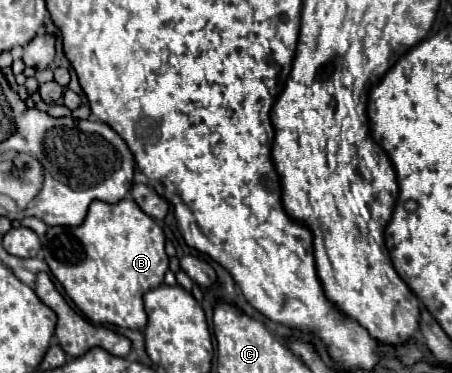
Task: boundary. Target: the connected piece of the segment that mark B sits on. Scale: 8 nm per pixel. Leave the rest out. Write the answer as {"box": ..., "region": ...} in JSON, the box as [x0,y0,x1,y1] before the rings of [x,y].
{"box":[44,199,168,331],"region":[[[122,199],[114,205],[104,201],[92,201],[88,215],[78,227],[48,227],[44,253],[52,275],[64,287],[66,295],[74,305],[96,325],[118,325],[124,329],[142,331],[148,325],[148,315],[144,311],[144,295],[164,283],[168,271],[168,255],[164,251],[164,231],[148,217],[132,199]]]}

